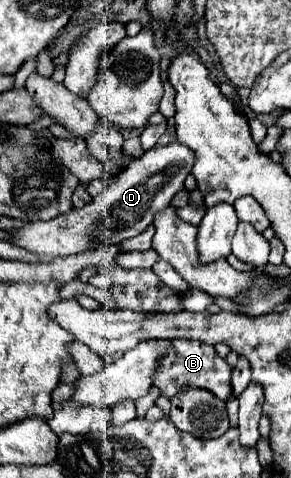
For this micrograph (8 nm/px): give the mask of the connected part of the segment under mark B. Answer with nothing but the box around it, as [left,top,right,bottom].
[153,339,231,401]

